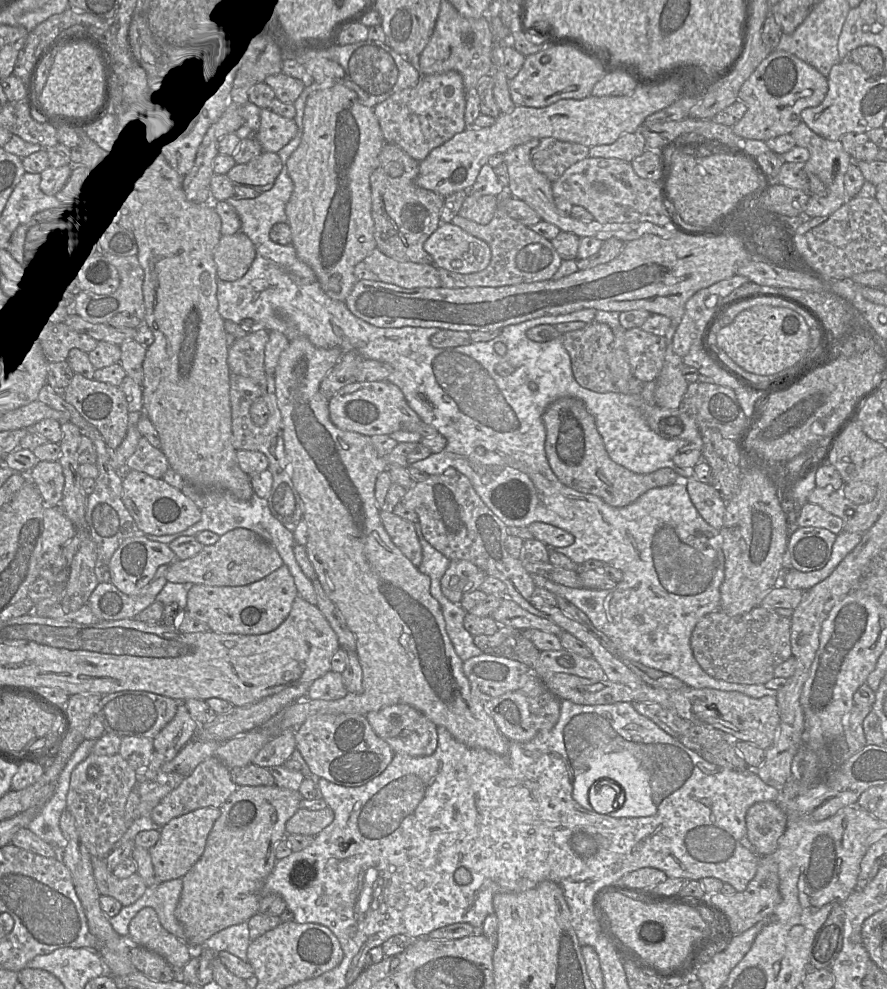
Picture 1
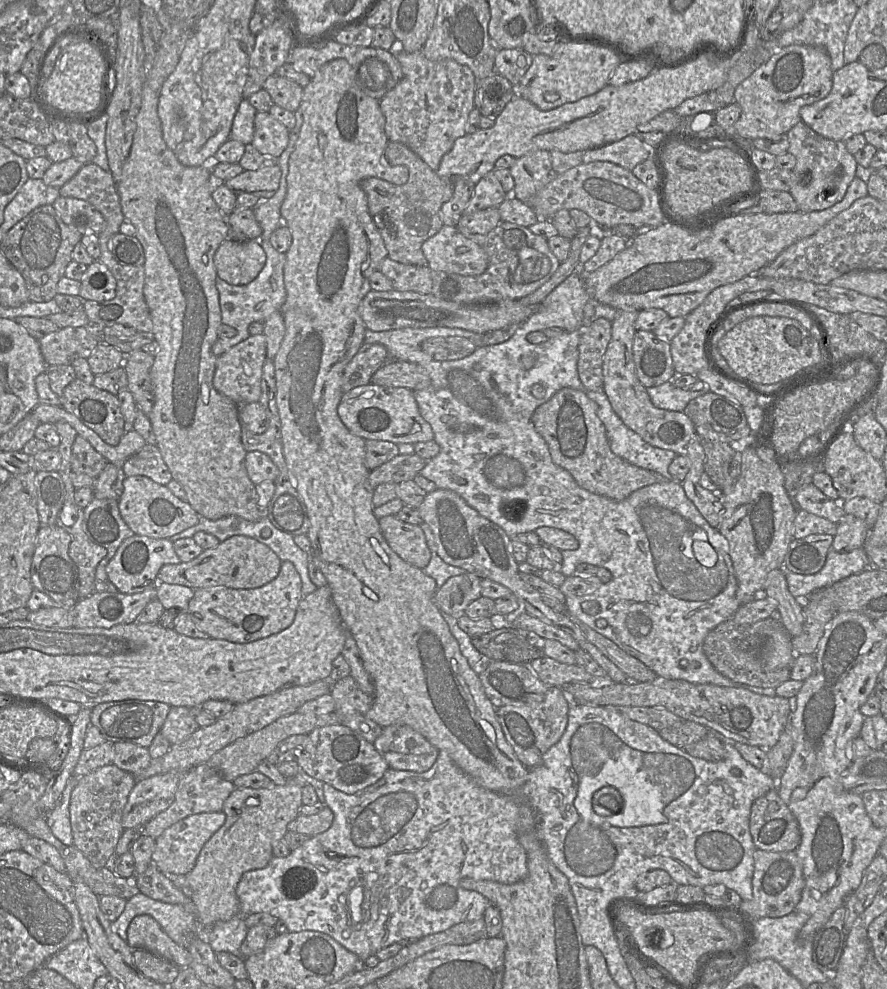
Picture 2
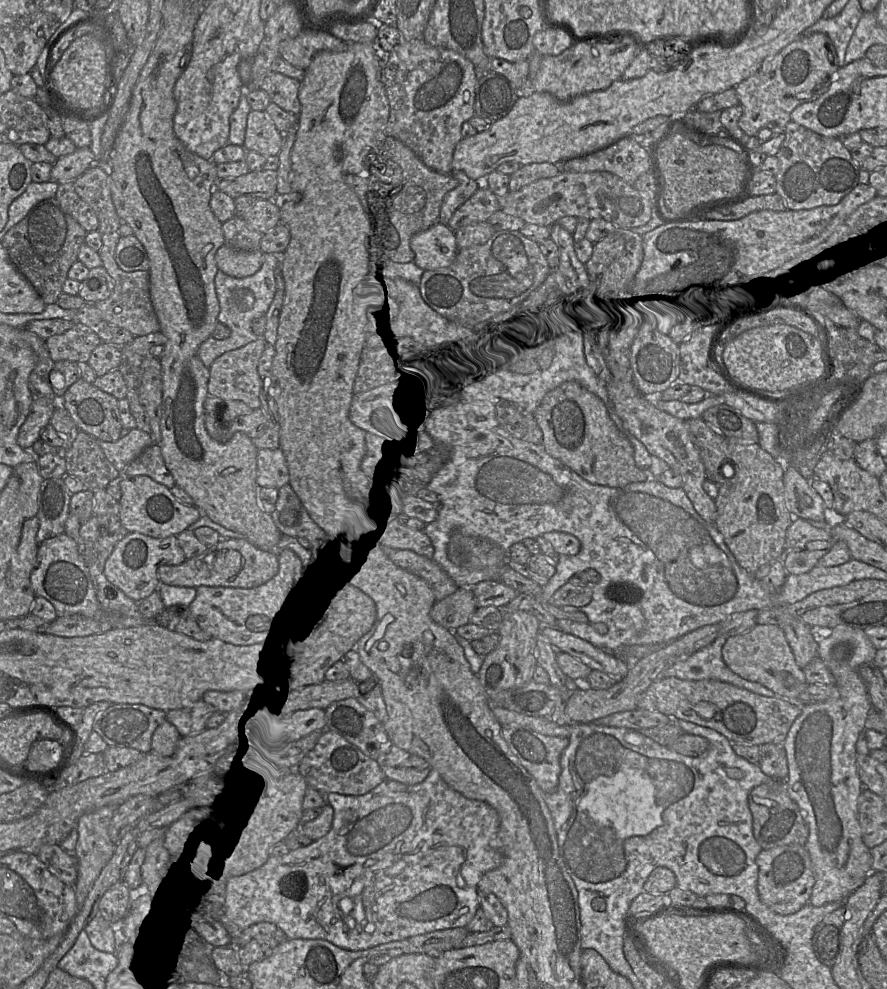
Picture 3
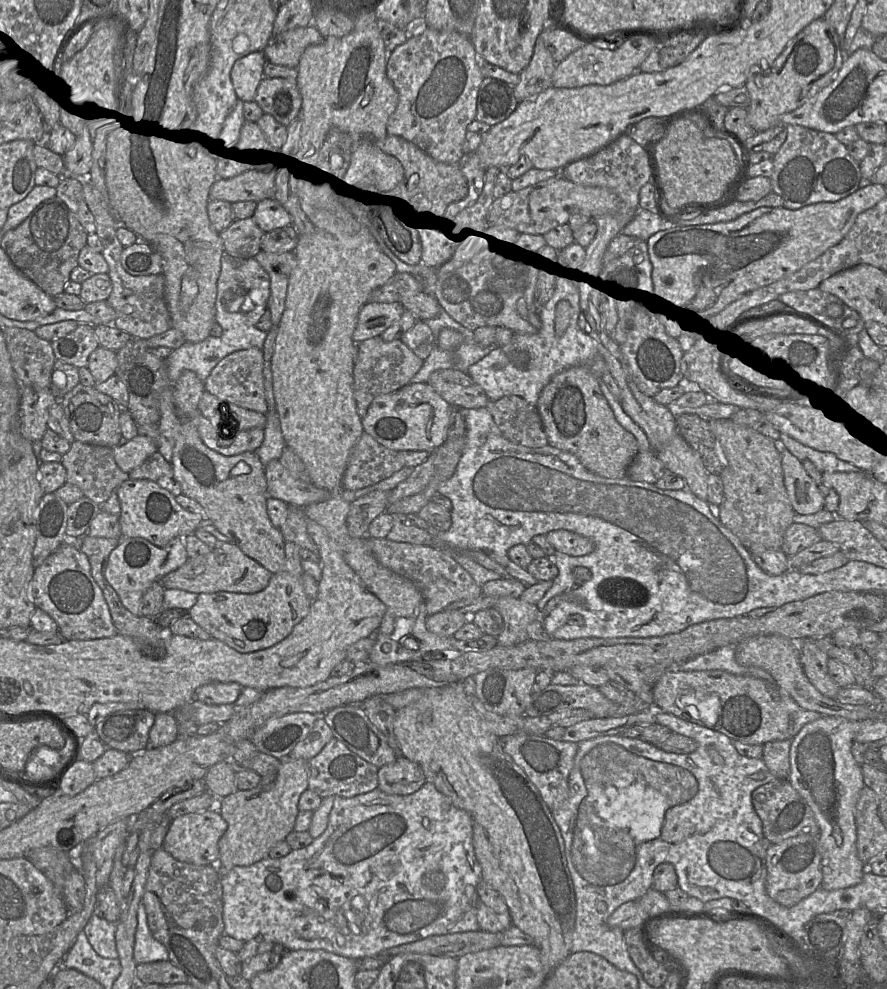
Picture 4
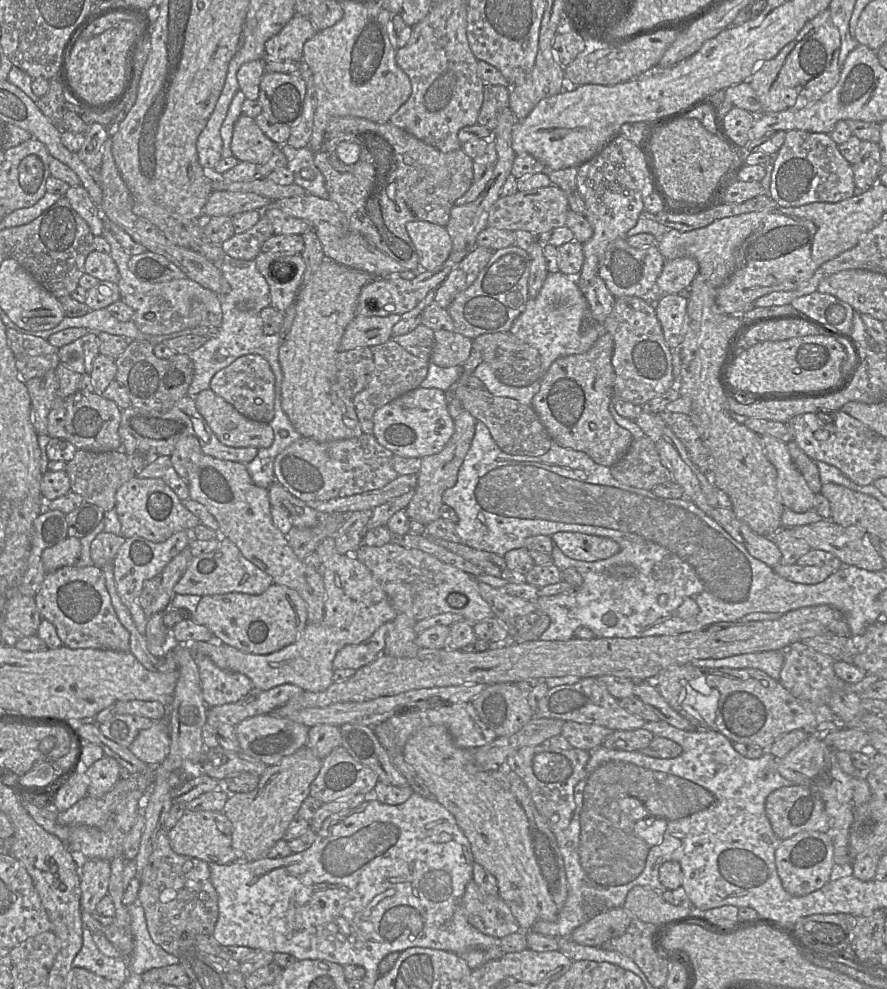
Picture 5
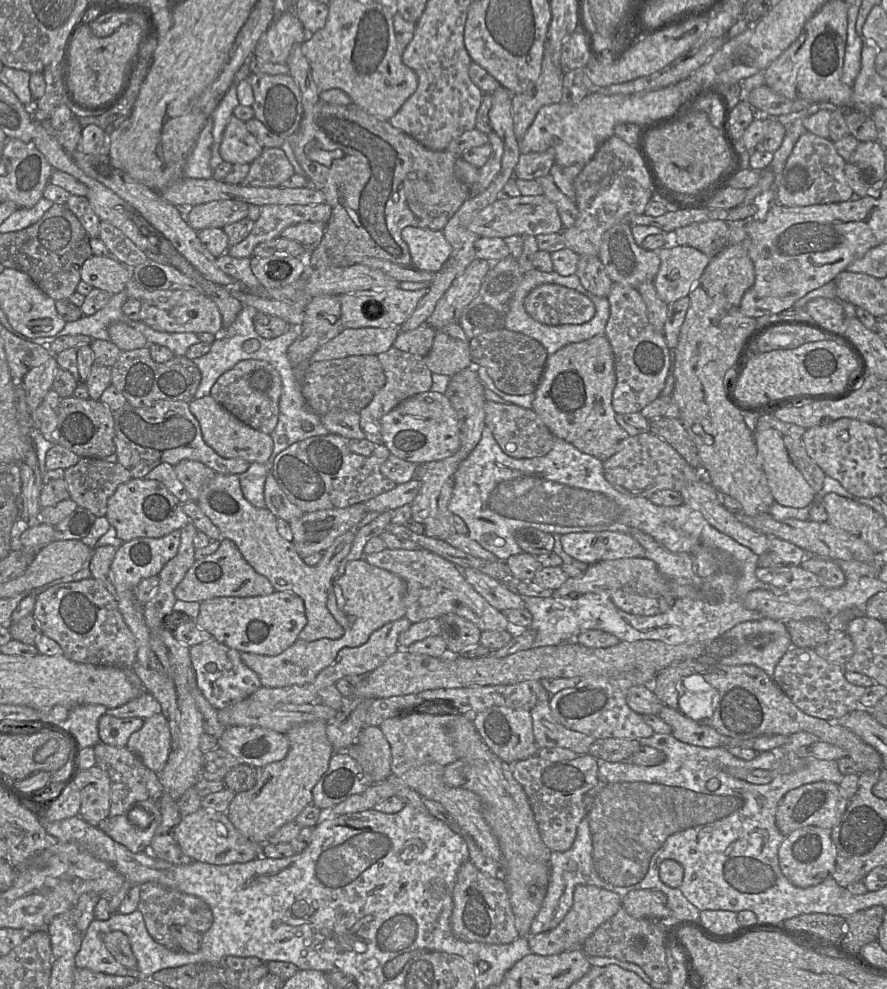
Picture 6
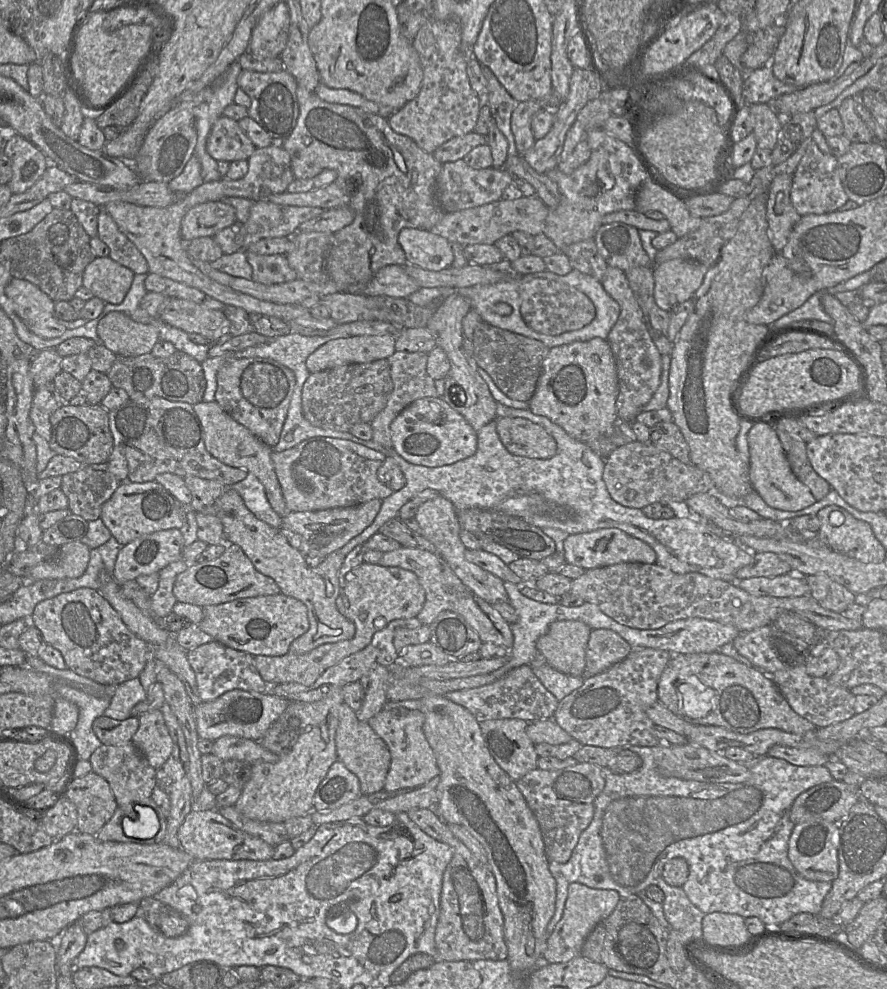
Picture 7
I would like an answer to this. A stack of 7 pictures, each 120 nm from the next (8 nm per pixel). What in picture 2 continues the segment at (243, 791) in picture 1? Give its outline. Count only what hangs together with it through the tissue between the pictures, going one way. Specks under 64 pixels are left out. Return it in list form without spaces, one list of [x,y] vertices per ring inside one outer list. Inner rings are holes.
[[[289,779],[284,785],[273,785],[269,788],[241,788],[234,791],[224,802],[222,811],[226,814],[224,824],[212,835],[203,846],[194,868],[185,875],[187,893],[196,908],[196,917],[204,928],[210,928],[220,921],[228,921],[240,915],[240,903],[236,887],[245,872],[262,869],[273,858],[273,849],[283,840],[289,824],[300,814],[302,806],[302,785],[297,779]]]

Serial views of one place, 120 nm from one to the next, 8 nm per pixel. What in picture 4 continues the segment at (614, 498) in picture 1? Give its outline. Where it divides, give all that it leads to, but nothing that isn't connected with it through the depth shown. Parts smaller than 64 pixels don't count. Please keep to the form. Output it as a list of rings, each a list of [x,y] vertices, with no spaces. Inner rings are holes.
[[[595,355],[586,364],[555,374],[542,389],[536,403],[548,444],[574,454],[592,473],[605,478],[623,478],[639,452],[635,437],[615,419],[600,389],[601,376],[607,371],[605,361]]]

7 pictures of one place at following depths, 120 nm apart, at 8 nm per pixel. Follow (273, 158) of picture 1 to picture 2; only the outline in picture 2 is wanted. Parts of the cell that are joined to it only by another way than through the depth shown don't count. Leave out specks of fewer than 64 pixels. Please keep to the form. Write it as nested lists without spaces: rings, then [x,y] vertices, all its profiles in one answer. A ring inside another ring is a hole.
[[[278,164],[265,166],[255,171],[244,170],[234,178],[223,182],[236,193],[247,192],[259,197],[260,202],[271,198],[280,183],[281,170]]]

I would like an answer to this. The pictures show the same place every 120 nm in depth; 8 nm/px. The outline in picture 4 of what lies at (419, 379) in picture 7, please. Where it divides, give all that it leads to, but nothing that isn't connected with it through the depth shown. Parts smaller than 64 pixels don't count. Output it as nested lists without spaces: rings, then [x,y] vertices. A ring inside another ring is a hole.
[[[381,337],[365,340],[358,345],[354,366],[354,399],[357,413],[362,419],[375,398],[402,389],[410,384],[421,369],[424,360],[420,359],[401,340],[385,342]]]

